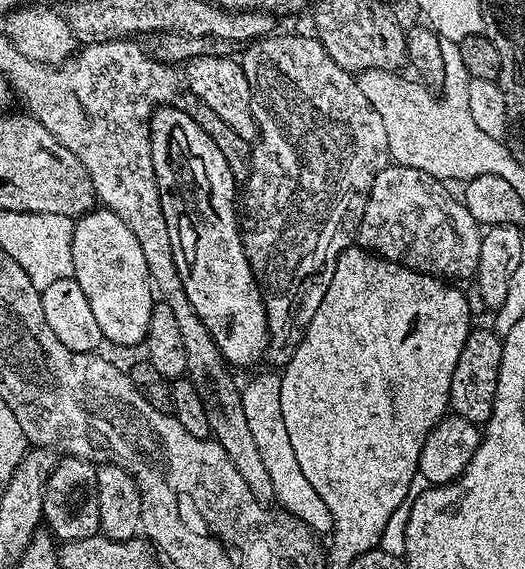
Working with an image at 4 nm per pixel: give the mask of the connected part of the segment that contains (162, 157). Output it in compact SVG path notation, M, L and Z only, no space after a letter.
M180 106L154 110L149 132L160 205L184 292L228 366L249 367L264 358L269 326L261 289L242 245L236 179L215 141Z

